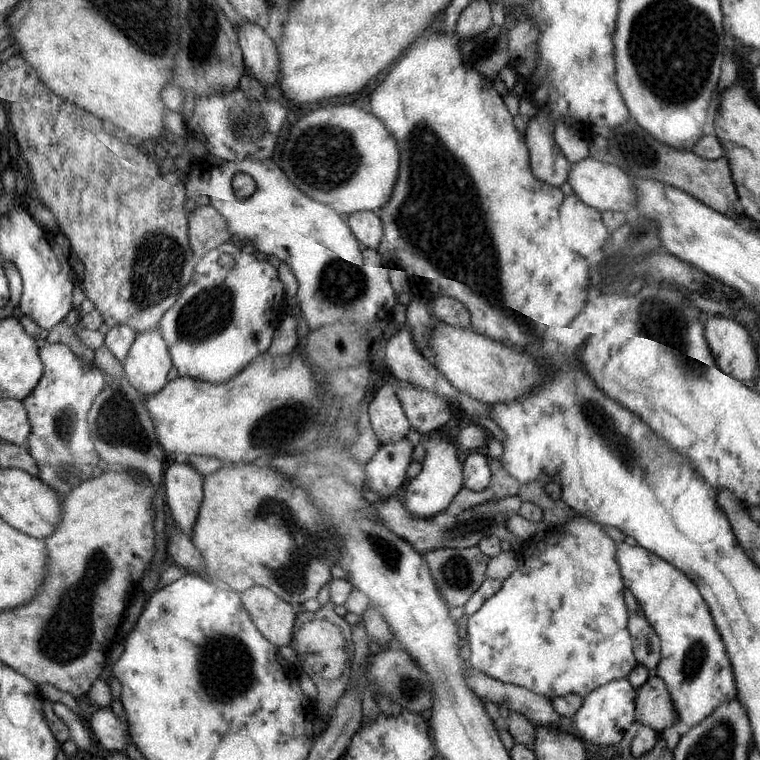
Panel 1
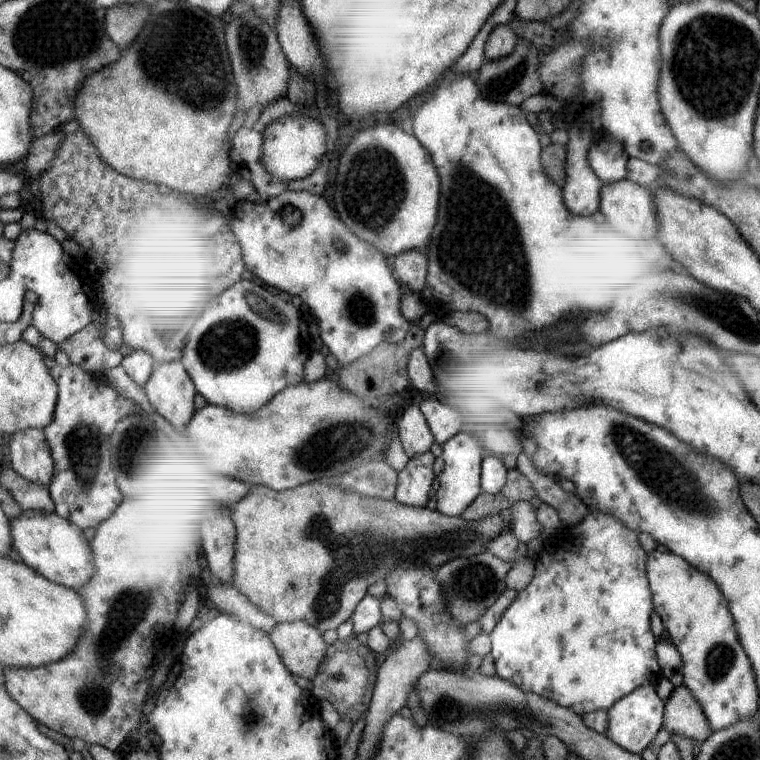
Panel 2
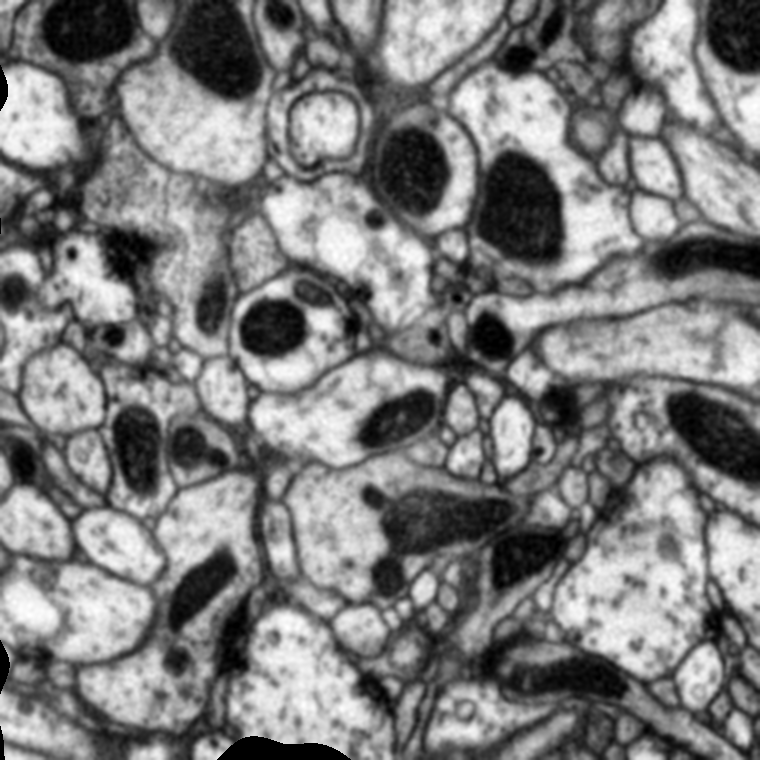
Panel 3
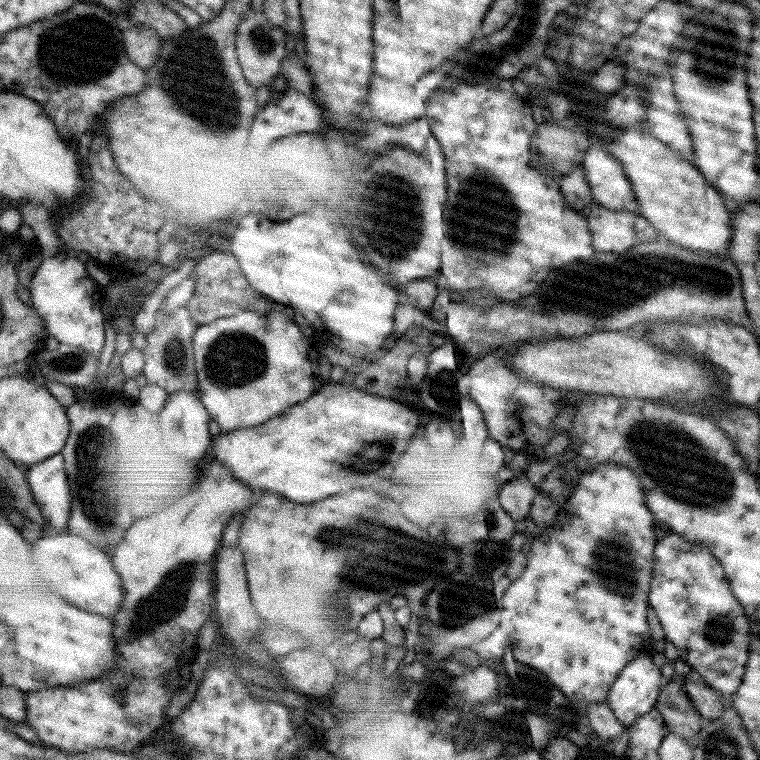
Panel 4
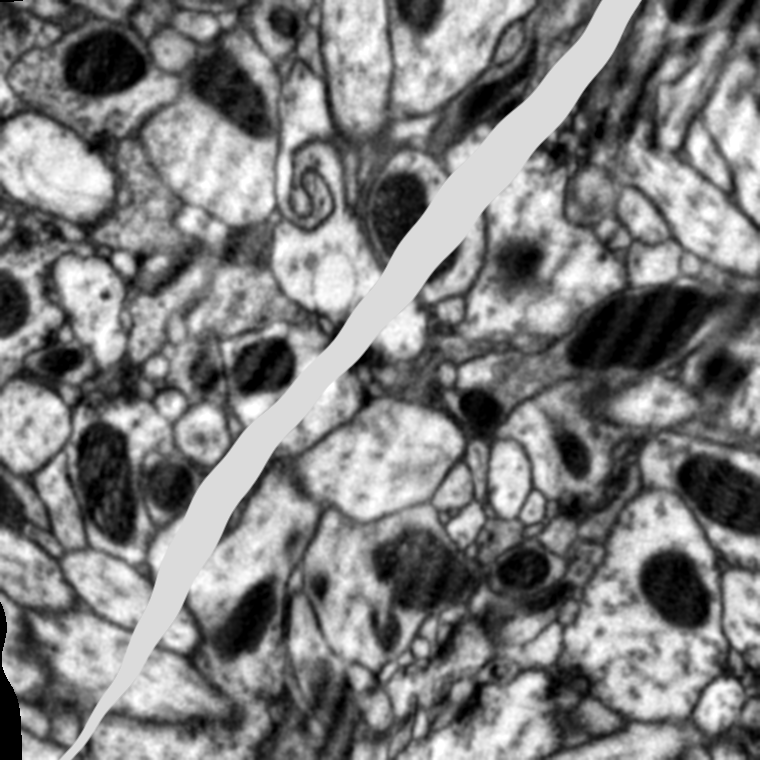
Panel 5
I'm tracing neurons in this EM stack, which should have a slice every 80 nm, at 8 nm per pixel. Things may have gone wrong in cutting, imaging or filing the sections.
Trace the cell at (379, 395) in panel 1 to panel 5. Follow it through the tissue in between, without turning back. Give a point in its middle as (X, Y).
(458, 491)

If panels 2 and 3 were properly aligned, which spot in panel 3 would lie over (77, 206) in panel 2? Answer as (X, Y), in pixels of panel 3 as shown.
(111, 199)

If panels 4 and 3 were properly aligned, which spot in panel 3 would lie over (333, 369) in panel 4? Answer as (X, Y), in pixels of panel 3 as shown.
(372, 329)

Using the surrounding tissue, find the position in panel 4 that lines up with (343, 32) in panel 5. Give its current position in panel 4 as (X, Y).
(325, 40)

